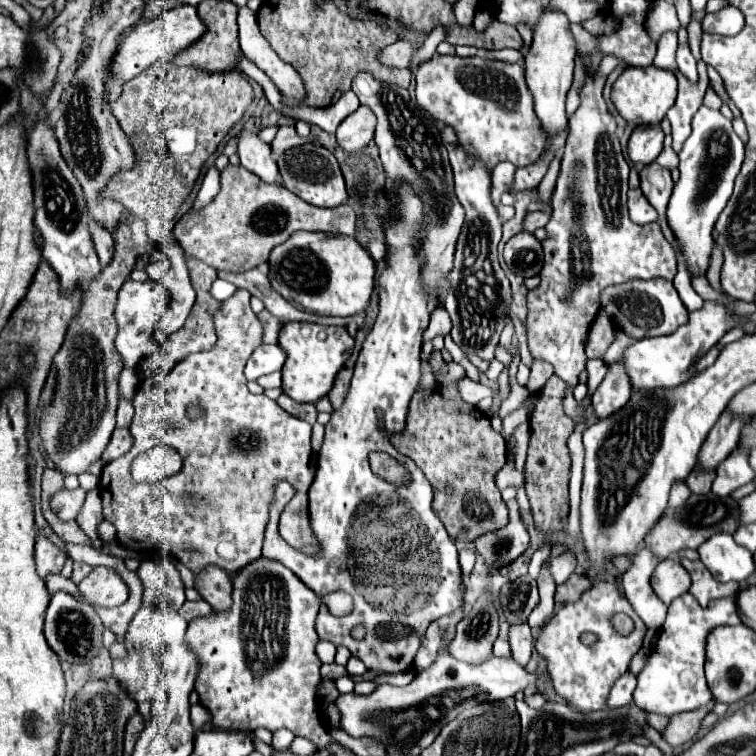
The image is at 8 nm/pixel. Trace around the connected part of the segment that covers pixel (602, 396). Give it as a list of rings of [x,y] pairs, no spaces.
[[[622,361],[608,363],[608,373],[592,395],[594,415],[598,419],[604,419],[614,411],[622,409],[628,403],[630,393],[632,393],[632,383],[624,369],[624,363]]]

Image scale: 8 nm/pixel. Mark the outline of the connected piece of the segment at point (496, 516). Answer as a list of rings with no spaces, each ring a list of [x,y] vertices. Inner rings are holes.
[[[456,383],[454,385],[436,385],[434,393],[424,399],[420,393],[412,397],[408,425],[402,435],[390,437],[392,445],[398,447],[404,455],[416,461],[422,469],[426,479],[432,487],[438,489],[432,501],[432,511],[444,523],[448,535],[454,539],[454,513],[462,511],[466,523],[466,535],[470,531],[468,517],[470,517],[470,503],[482,499],[490,507],[488,521],[494,525],[490,529],[500,529],[508,523],[508,509],[500,497],[500,491],[494,483],[496,473],[506,463],[506,443],[504,439],[492,429],[490,419],[480,409],[464,403],[458,395]],[[446,485],[454,491],[446,495]]]

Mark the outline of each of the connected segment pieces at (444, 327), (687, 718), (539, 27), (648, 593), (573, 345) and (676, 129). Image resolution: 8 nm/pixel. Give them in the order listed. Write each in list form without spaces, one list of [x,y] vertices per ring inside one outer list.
[[[436,307],[430,316],[428,331],[424,331],[424,341],[430,341],[436,335],[446,337],[450,333],[450,317],[446,313],[445,307]]]
[[[712,699],[708,705],[704,705],[704,707],[700,707],[700,709],[672,715],[668,729],[662,733],[664,741],[668,741],[670,747],[678,749],[678,747],[682,747],[684,743],[688,743],[690,739],[694,739],[694,735],[700,731],[702,719],[712,711],[714,705],[716,705],[716,699]]]
[[[556,11],[542,13],[532,31],[534,31],[532,45],[530,45],[530,49],[526,51],[526,57],[524,57],[526,83],[528,83],[528,89],[534,95],[536,115],[542,123],[544,133],[550,139],[558,131],[566,129],[566,125],[568,125],[564,101],[566,101],[566,93],[570,91],[570,85],[572,85],[572,79],[574,79],[576,41],[574,41],[574,35],[570,31],[568,17],[564,13],[556,13]]]
[[[640,549],[632,557],[630,569],[622,575],[624,593],[648,629],[660,629],[668,609],[650,589],[650,575],[656,563],[658,563],[658,557],[654,553],[650,553],[648,549]]]
[[[598,69],[586,73],[586,79],[584,79],[584,85],[578,89],[580,93],[580,107],[576,109],[576,113],[570,117],[570,135],[568,135],[568,141],[566,141],[566,147],[564,147],[564,155],[562,155],[562,169],[560,169],[560,175],[558,175],[558,181],[556,181],[556,189],[554,189],[554,195],[552,195],[552,219],[550,223],[546,225],[546,231],[548,231],[548,239],[542,241],[544,245],[544,267],[542,267],[542,283],[532,289],[528,293],[528,347],[530,347],[530,353],[532,357],[536,359],[542,359],[542,361],[548,361],[552,363],[554,367],[554,373],[558,377],[562,377],[570,387],[576,387],[578,385],[578,375],[580,371],[584,369],[586,365],[586,353],[584,353],[584,335],[588,333],[590,329],[590,323],[594,321],[596,313],[600,311],[600,291],[606,289],[608,285],[620,285],[620,283],[626,283],[626,281],[632,281],[632,279],[654,279],[654,277],[662,277],[662,279],[672,279],[678,271],[678,261],[676,261],[676,253],[672,249],[672,245],[668,245],[666,237],[662,235],[662,229],[658,223],[650,223],[650,225],[636,225],[630,221],[628,217],[628,207],[626,207],[626,191],[628,191],[628,163],[622,155],[622,147],[620,147],[620,139],[616,135],[616,119],[614,115],[608,111],[606,107],[606,101],[602,97],[602,87],[606,83],[606,77],[600,75]]]
[[[676,69],[676,77],[678,77],[678,97],[668,111],[668,119],[672,123],[672,139],[674,139],[672,147],[676,153],[680,153],[682,143],[686,141],[686,137],[690,133],[690,121],[692,121],[694,113],[698,111],[698,107],[702,105],[702,97],[706,93],[706,83],[704,81],[692,83],[678,69]]]

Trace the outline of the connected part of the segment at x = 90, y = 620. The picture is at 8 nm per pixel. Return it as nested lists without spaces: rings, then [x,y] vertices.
[[[58,591],[50,597],[44,635],[50,649],[54,649],[60,659],[68,661],[70,665],[84,665],[90,663],[98,655],[98,647],[102,647],[102,621],[88,603],[78,601],[64,591]]]

